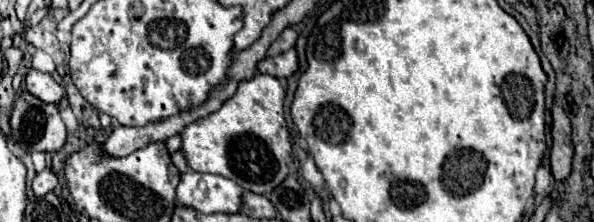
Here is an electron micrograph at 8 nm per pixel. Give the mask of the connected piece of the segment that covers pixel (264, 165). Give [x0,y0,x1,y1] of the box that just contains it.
[181,74,293,194]

